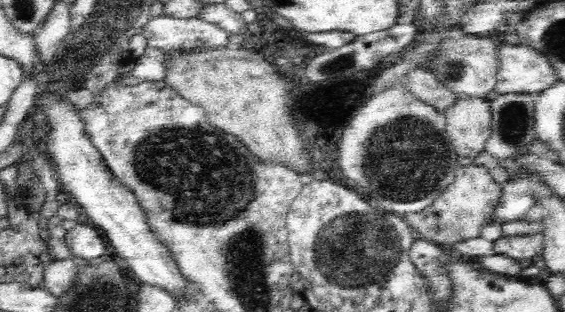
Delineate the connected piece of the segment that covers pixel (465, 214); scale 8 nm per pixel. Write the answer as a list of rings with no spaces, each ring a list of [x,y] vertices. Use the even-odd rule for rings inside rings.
[[[464,165],[457,169],[455,178],[444,193],[420,213],[404,215],[417,237],[435,244],[456,245],[466,239],[480,237],[482,227],[495,221],[495,209],[501,196],[501,184],[496,183],[483,167]]]

